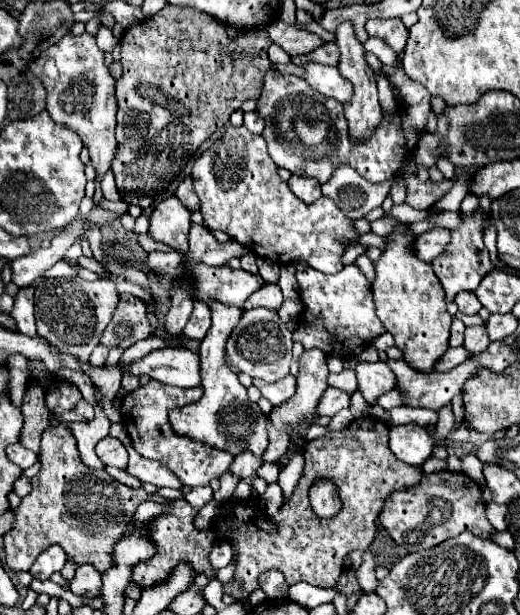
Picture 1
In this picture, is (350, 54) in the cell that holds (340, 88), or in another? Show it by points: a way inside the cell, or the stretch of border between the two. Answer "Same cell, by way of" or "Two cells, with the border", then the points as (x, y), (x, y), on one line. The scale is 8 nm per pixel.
Two cells, with the border (338, 66), (342, 77), (351, 81), (352, 85), (354, 85), (354, 96), (350, 99), (349, 103), (342, 105)

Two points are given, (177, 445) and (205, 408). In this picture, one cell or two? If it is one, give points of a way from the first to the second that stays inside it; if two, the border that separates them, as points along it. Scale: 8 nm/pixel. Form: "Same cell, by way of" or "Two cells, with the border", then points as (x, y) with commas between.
Two cells, with the border (200, 387), (203, 389), (203, 395), (199, 401), (185, 407), (176, 407), (169, 412), (171, 428), (177, 434), (183, 435), (192, 441), (223, 451)

